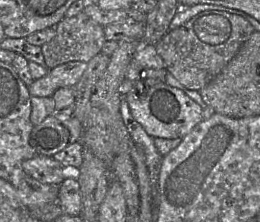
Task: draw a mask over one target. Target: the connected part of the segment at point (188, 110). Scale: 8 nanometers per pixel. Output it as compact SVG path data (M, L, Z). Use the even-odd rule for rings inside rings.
M137 81L137 90L130 92L124 98L135 121L152 138L182 139L203 120L203 109L183 91L165 82L145 87L141 81Z

